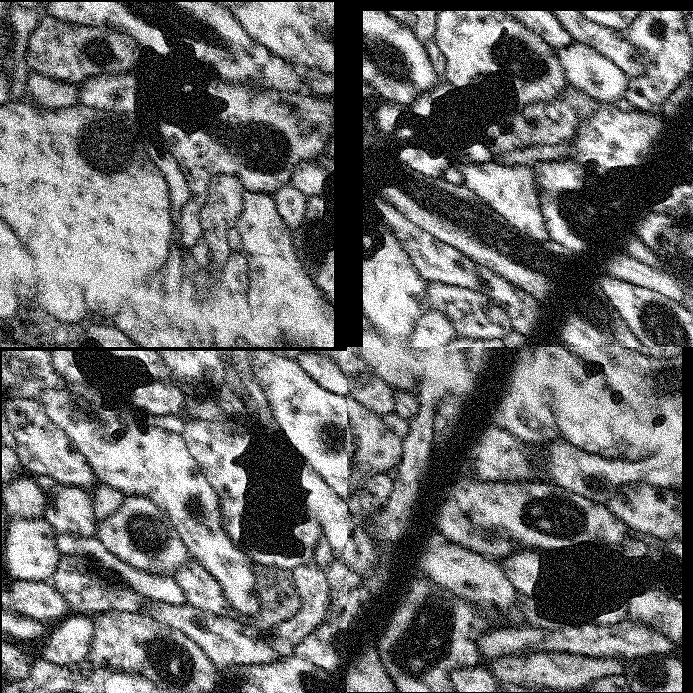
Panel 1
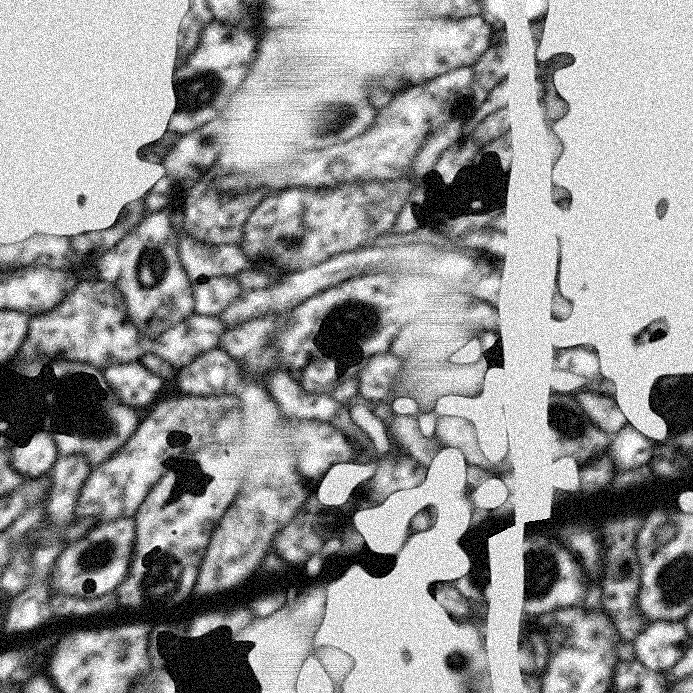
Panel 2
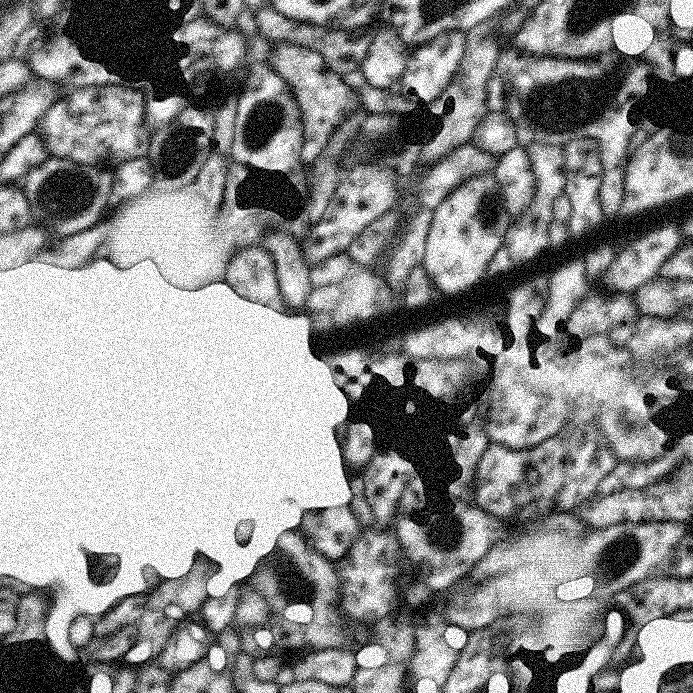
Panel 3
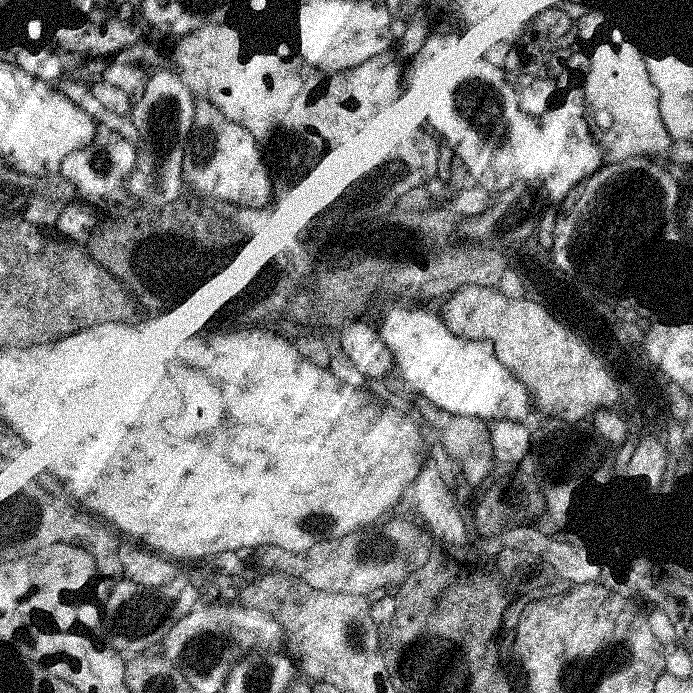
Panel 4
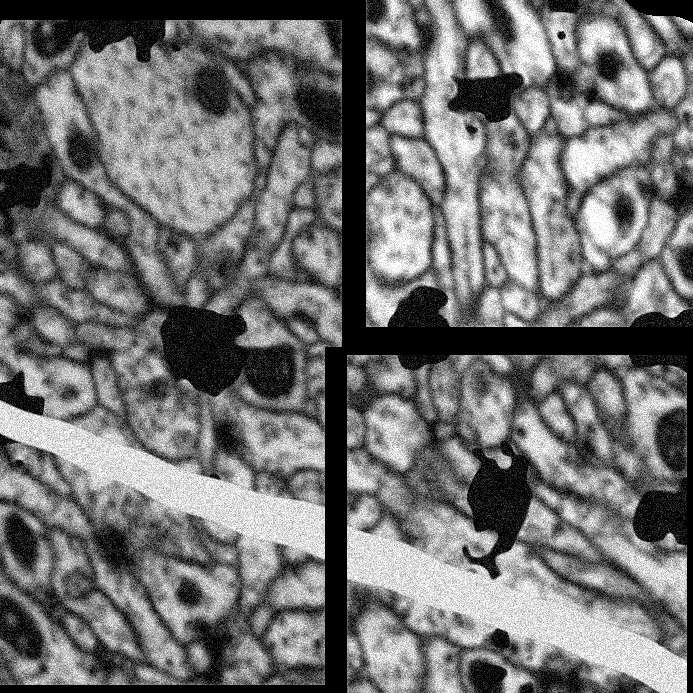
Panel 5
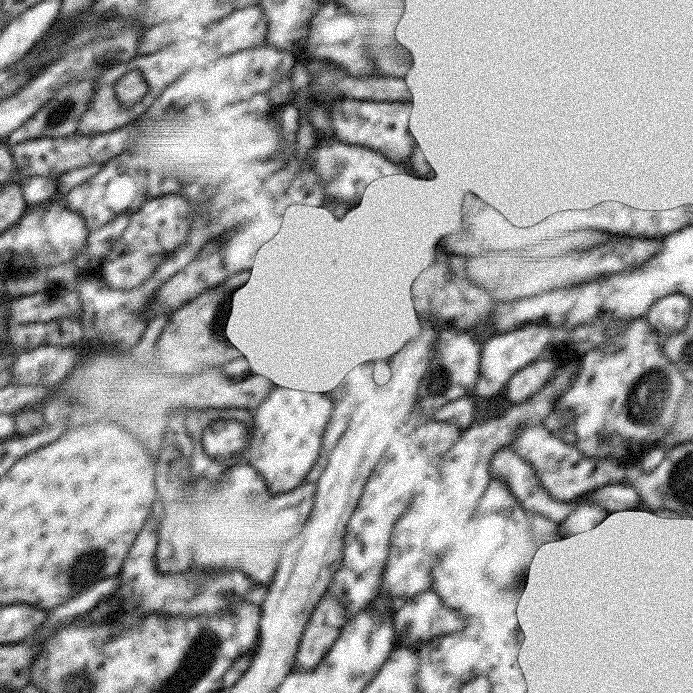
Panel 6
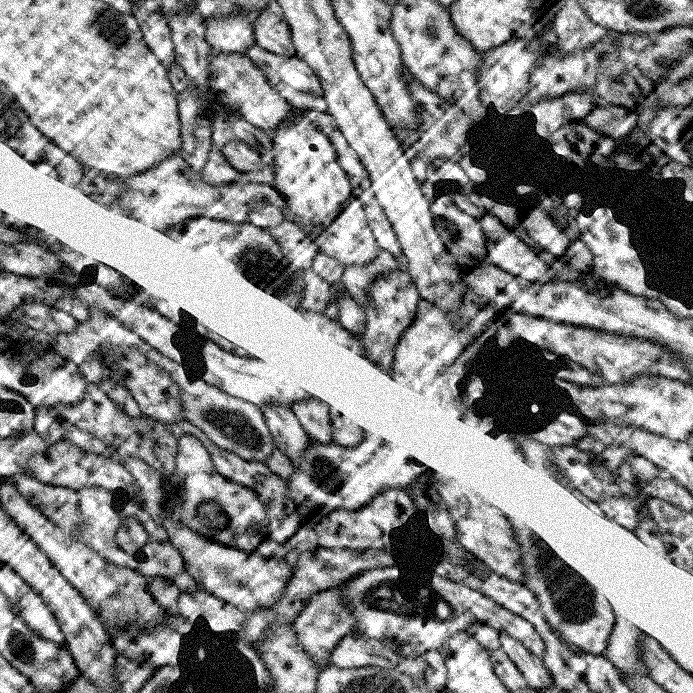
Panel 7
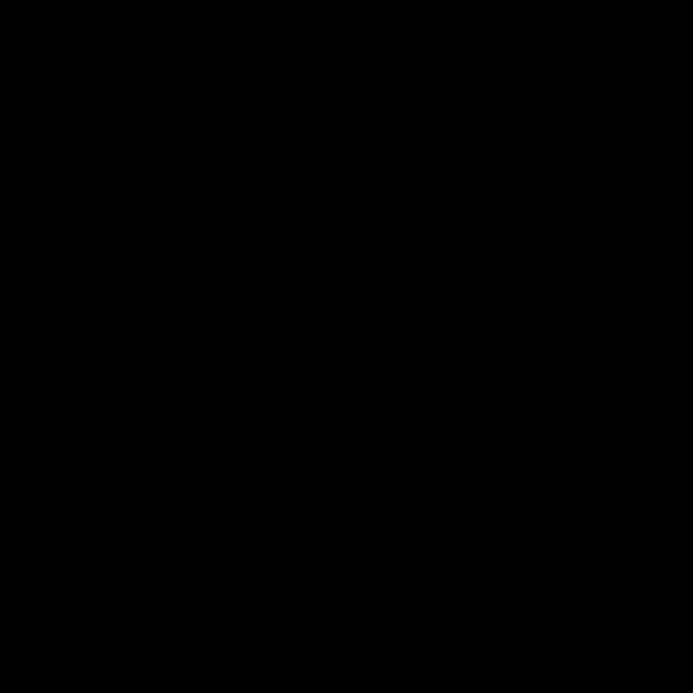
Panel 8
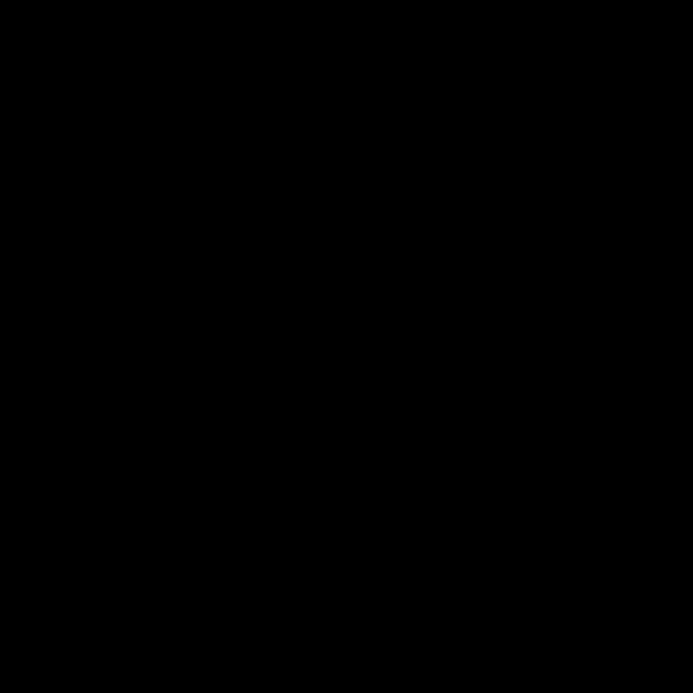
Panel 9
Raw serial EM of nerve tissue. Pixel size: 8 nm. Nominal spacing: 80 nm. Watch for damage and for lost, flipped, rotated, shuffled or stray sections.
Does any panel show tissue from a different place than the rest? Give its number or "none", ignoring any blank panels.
4

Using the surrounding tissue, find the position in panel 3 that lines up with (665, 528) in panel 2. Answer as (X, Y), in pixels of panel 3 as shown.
(355, 9)

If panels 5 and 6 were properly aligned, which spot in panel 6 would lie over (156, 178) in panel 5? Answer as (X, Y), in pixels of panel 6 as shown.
(55, 474)

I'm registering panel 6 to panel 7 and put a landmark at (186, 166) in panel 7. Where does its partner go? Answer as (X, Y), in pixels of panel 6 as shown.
(164, 425)

